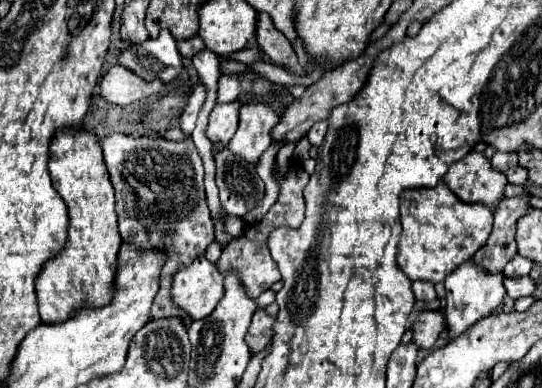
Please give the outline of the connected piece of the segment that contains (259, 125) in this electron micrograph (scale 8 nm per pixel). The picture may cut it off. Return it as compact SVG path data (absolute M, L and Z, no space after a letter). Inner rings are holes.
M246 101L240 109L240 125L234 133L228 149L248 163L258 163L260 155L272 145L272 129L278 123L278 115L270 105L260 101Z

